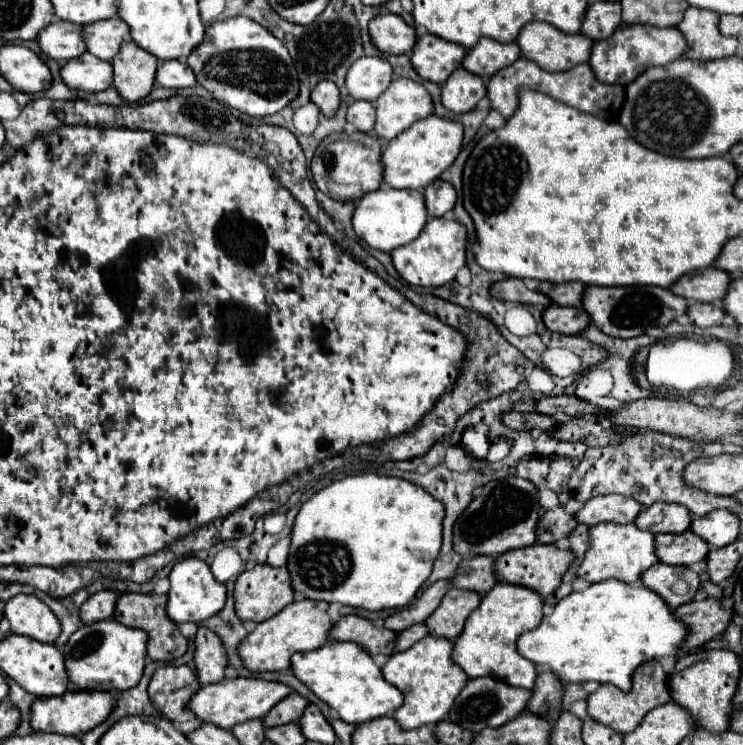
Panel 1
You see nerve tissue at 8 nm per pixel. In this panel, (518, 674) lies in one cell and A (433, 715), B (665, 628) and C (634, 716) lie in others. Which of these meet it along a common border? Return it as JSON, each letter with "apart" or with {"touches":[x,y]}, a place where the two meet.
{"A":{"touches":[455,663]},"B":{"touches":[522,634]},"C":"apart"}

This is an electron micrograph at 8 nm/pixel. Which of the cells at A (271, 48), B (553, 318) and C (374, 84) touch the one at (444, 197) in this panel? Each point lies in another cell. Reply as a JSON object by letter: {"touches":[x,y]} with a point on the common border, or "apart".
{"A":"apart","B":"apart","C":"apart"}

